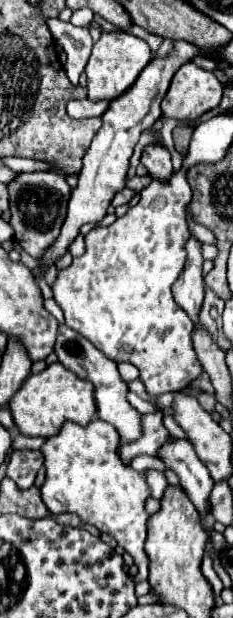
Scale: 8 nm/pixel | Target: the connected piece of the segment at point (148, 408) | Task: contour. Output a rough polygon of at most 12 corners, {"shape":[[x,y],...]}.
{"shape":[[133,392],[128,401],[141,414],[152,413],[156,407]]}

